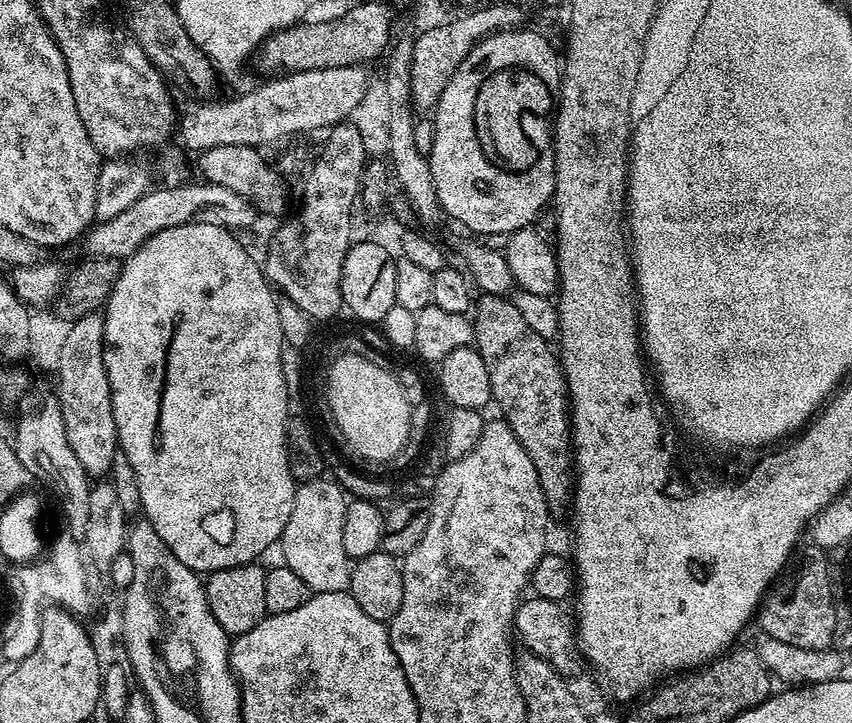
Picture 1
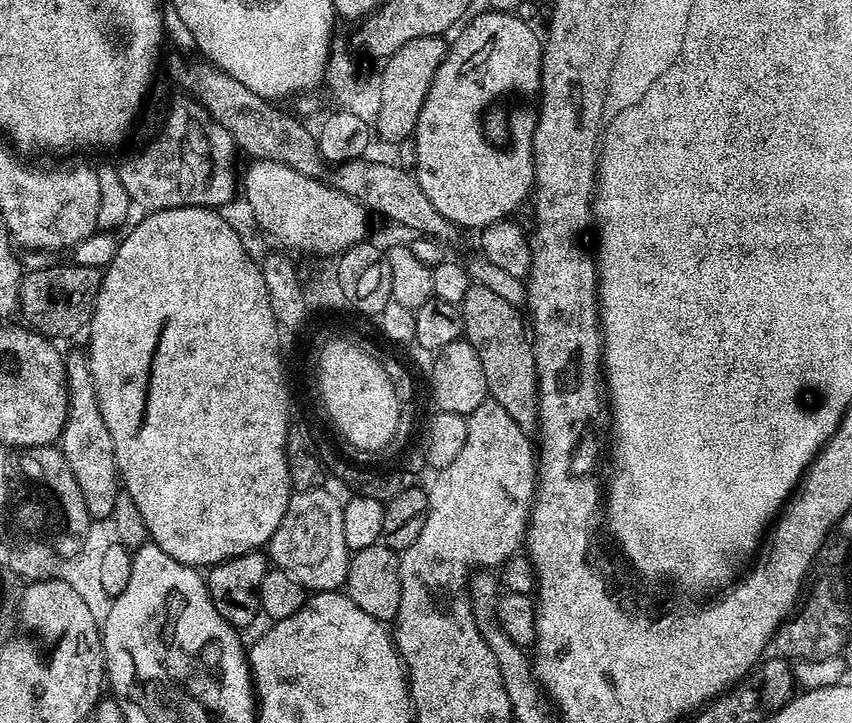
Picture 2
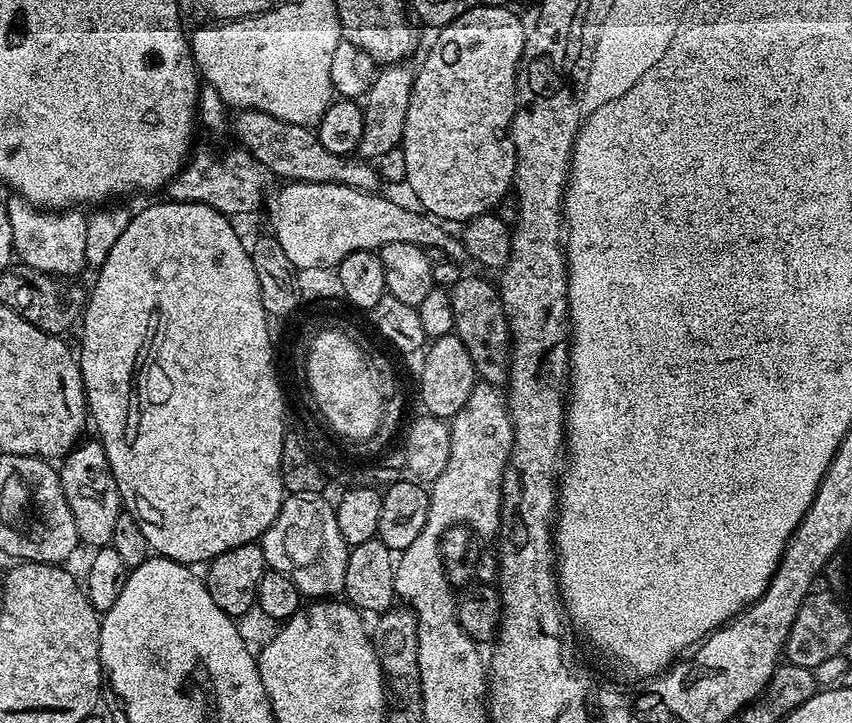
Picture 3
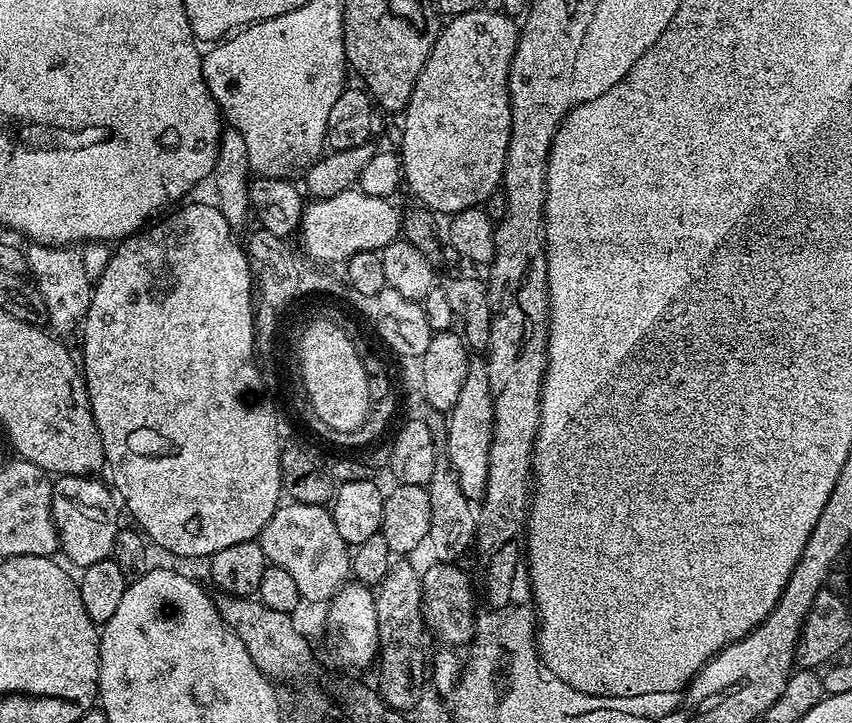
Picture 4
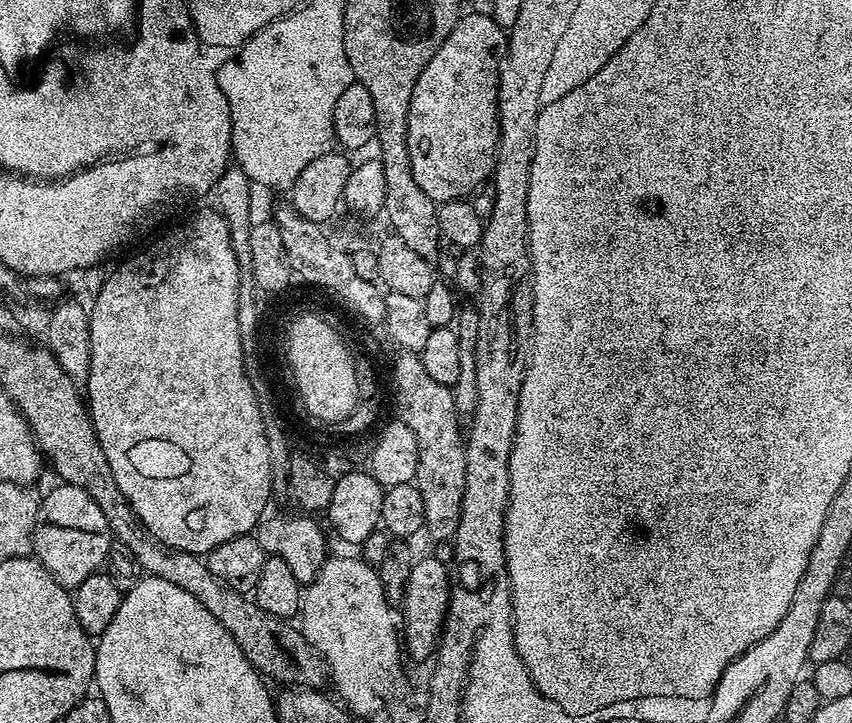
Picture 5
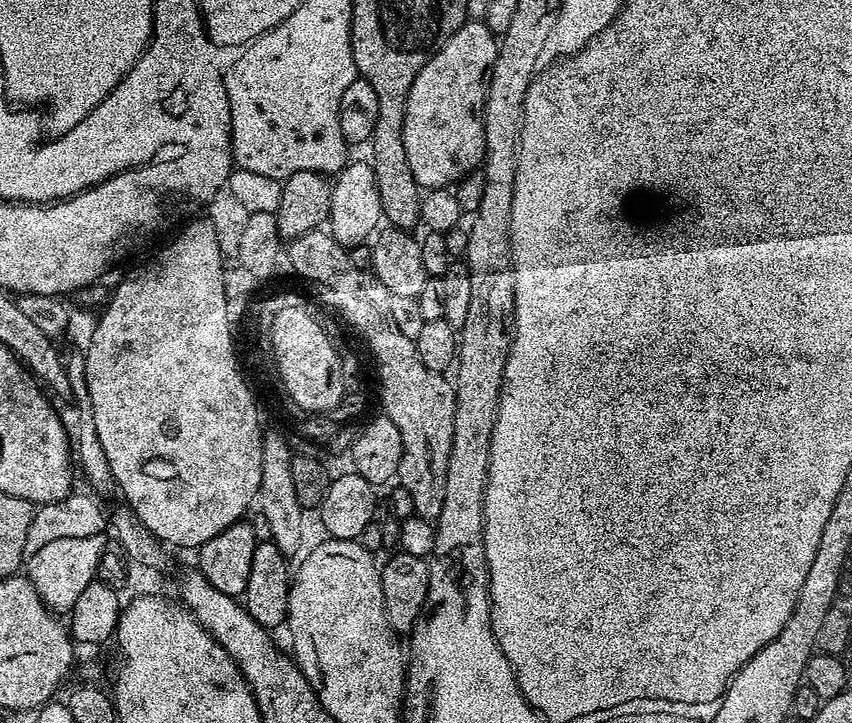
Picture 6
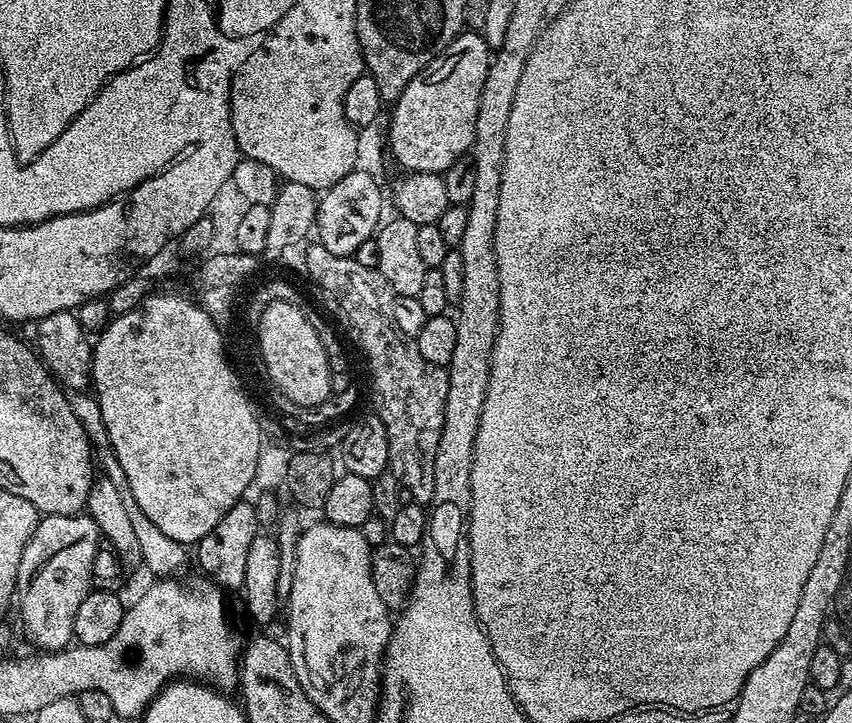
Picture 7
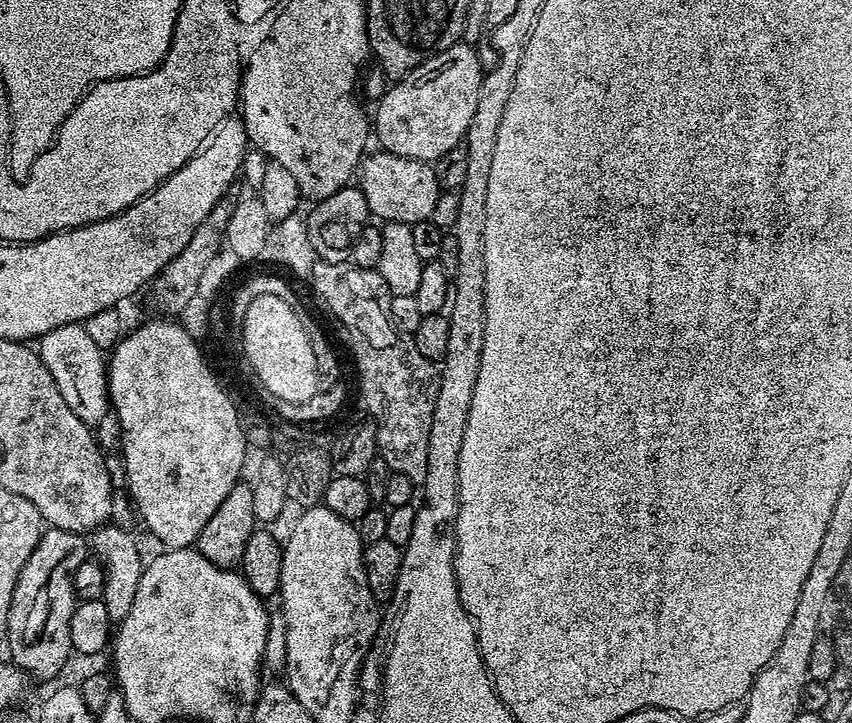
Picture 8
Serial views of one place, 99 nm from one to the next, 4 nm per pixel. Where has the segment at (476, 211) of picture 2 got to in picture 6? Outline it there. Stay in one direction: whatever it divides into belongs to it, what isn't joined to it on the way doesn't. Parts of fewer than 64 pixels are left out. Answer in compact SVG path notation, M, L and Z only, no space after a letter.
M467 19L452 37L422 66L418 78L414 78L414 86L410 86L410 94L406 98L406 122L404 123L404 141L406 142L406 158L410 162L410 170L414 170L414 178L420 183L421 189L448 188L455 185L466 174L477 171L484 163L486 152L486 130L484 129L484 107L488 97L488 78L496 61L498 38L487 28L482 20Z

